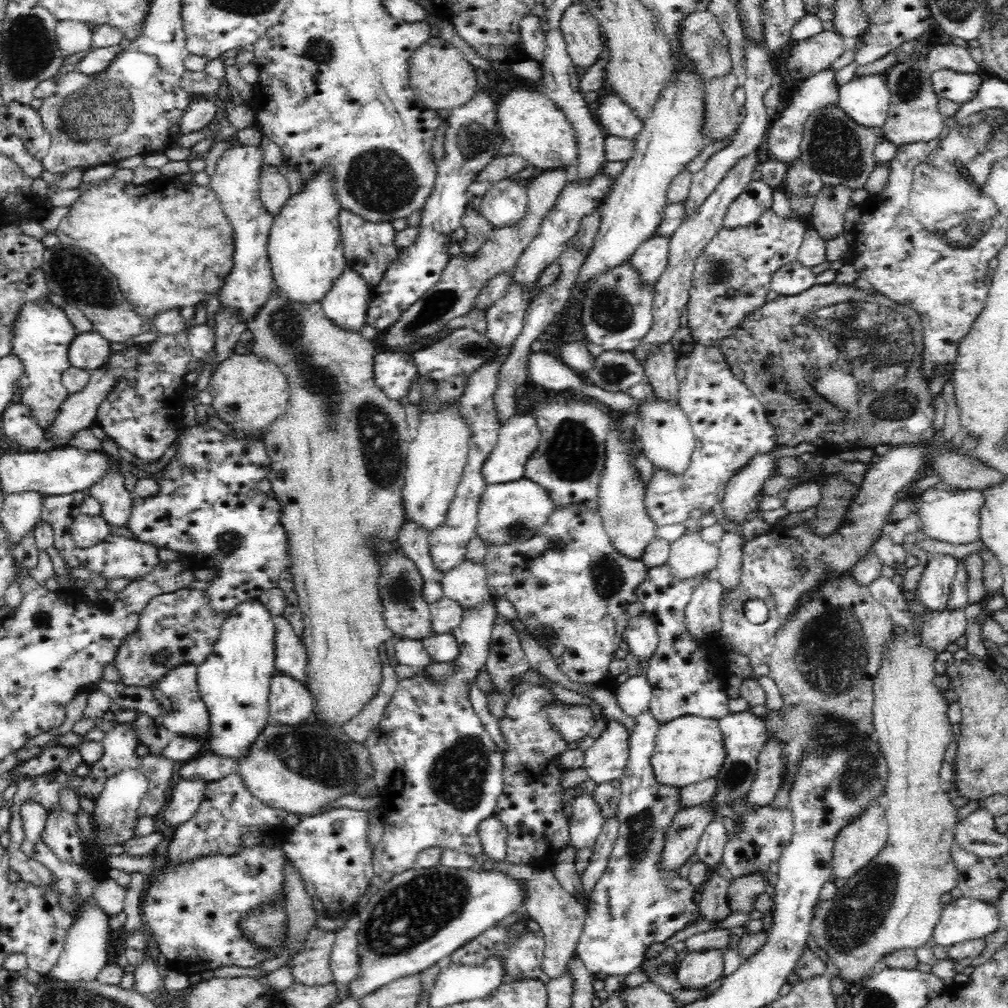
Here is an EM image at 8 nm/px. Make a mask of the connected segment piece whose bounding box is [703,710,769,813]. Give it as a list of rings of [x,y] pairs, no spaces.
[[[738,712],[738,714],[729,713],[728,716],[724,716],[724,718],[720,718],[718,720],[720,731],[724,736],[724,745],[726,748],[726,761],[722,766],[722,769],[718,772],[716,776],[716,783],[718,783],[718,790],[716,790],[716,794],[714,794],[715,799],[713,801],[708,800],[703,806],[710,809],[711,813],[712,808],[709,805],[717,804],[718,806],[722,806],[722,804],[727,804],[731,806],[731,802],[736,800],[737,798],[743,797],[748,794],[751,784],[754,780],[754,775],[756,774],[756,770],[758,770],[758,756],[760,752],[764,750],[764,744],[768,742],[769,735],[768,730],[765,724],[765,720],[763,718],[759,718],[759,716],[755,716],[752,712]]]

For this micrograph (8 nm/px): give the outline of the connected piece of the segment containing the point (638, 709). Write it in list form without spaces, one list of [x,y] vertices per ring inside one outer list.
[[[639,672],[624,683],[612,684],[612,687],[618,701],[617,706],[620,706],[627,716],[636,718],[649,711],[653,689],[645,672]]]

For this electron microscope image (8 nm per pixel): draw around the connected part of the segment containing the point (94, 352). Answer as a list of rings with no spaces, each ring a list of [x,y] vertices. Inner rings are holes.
[[[96,332],[78,333],[69,349],[70,364],[92,371],[112,353],[111,342]]]

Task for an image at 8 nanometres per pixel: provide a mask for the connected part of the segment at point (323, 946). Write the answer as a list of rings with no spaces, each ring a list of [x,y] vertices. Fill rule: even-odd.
[[[315,926],[310,929],[304,948],[294,954],[286,964],[292,967],[294,984],[322,986],[334,980],[334,974],[330,969],[330,958],[335,936],[335,931]]]

